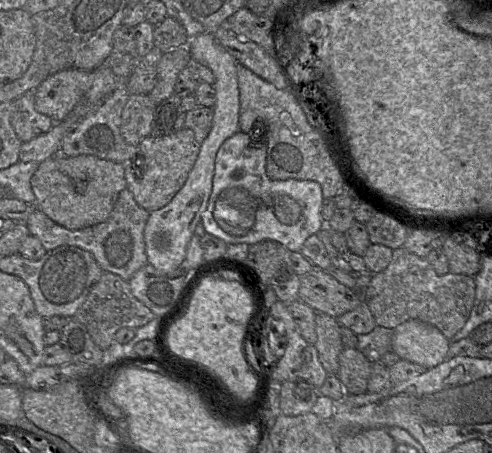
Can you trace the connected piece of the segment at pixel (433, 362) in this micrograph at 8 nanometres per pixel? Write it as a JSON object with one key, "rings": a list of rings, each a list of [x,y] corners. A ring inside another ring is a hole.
{"rings":[[[407,320],[392,331],[392,350],[400,359],[433,368],[447,359],[450,340],[434,325]]]}

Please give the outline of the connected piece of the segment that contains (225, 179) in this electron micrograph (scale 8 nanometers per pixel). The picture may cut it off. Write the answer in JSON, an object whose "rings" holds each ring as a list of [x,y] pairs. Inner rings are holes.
{"rings":[[[238,130],[226,139],[217,151],[211,195],[202,214],[205,231],[229,244],[253,245],[264,240],[275,240],[292,252],[300,252],[305,240],[320,233],[326,224],[322,217],[324,197],[320,184],[313,180],[273,180],[266,173],[267,137],[255,137],[253,132]]]}

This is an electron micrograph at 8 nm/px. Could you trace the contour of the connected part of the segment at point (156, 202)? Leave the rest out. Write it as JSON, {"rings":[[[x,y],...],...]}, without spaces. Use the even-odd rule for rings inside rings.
{"rings":[[[182,128],[176,133],[145,137],[137,146],[137,154],[124,165],[126,188],[131,191],[139,206],[149,212],[167,205],[182,188],[198,157],[200,144],[191,129]]]}

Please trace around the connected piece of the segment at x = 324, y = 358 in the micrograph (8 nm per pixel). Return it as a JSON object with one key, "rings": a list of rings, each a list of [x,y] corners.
{"rings":[[[317,313],[315,326],[317,341],[314,346],[318,350],[319,360],[328,375],[338,375],[339,354],[344,348],[340,335],[340,324],[336,318],[328,314]]]}

